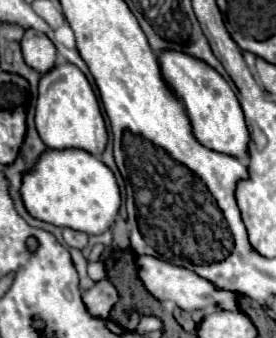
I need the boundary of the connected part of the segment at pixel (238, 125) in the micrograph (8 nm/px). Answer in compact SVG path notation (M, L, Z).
M171 50L161 52L159 64L161 64L163 78L167 80L167 84L173 88L173 92L181 98L181 102L187 108L195 138L209 150L215 150L239 160L243 158L247 160L251 136L245 124L241 104L237 100L237 94L231 90L225 78L219 72L215 72L211 66L207 66L205 62L181 52L171 52Z

